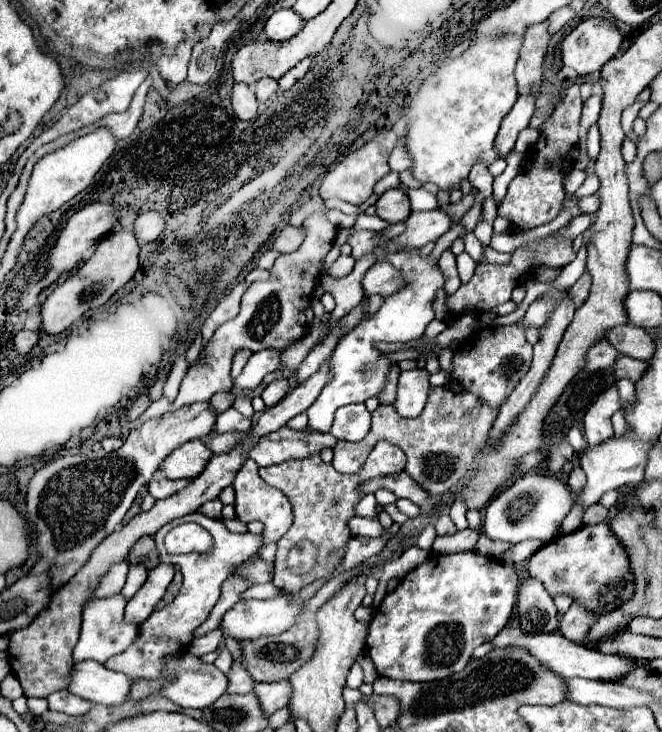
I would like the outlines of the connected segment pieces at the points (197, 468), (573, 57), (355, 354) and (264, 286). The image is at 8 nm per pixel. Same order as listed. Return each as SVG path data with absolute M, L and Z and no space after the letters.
M190 440L188 444L182 444L180 448L176 448L176 452L172 452L172 456L168 456L168 460L164 460L164 464L160 466L160 472L166 478L196 478L208 464L208 460L212 458L212 452L208 452L210 448L202 442L202 440Z
M588 18L562 40L562 62L580 76L598 72L618 54L622 40L622 32L610 20Z
M390 252L388 262L406 274L406 286L394 296L386 298L382 308L368 320L362 320L348 336L344 336L330 358L330 382L322 388L316 402L308 408L308 426L318 432L330 432L334 412L352 402L366 402L384 390L390 366L382 366L382 352L374 348L378 342L412 342L418 340L426 326L434 320L432 302L436 290L444 286L444 276L430 258L420 258L416 252Z
M322 214L310 216L308 220L304 220L302 226L306 230L306 238L304 238L302 246L296 252L292 252L288 256L280 256L276 260L276 264L272 266L272 272L276 274L276 278L254 282L246 290L246 294L242 296L240 314L234 320L222 324L214 332L214 336L202 350L204 356L200 356L200 364L192 364L188 368L188 372L180 384L180 392L178 392L176 400L170 402L166 398L160 398L158 402L150 404L150 408L134 422L134 428L140 428L140 424L150 420L154 414L164 414L168 410L182 408L184 404L210 400L216 392L228 392L230 390L228 372L230 372L232 358L238 350L242 350L242 348L248 348L252 352L258 352L264 348L280 350L280 348L294 344L296 340L300 340L306 334L308 324L306 324L304 310L310 306L314 288L318 284L320 266L336 238L336 226L332 226L326 220L326 216L322 216Z

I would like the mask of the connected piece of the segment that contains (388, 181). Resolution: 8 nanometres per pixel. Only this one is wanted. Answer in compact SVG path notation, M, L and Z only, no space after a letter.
M390 172L388 176L384 176L376 186L374 186L374 194L382 194L384 190L390 190L390 188L400 188L400 178L396 172Z

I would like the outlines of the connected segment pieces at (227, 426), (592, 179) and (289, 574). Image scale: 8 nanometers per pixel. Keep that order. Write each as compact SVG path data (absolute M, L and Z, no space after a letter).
M230 407L217 417L214 430L216 432L248 432L251 426L251 419Z
M590 174L590 176L584 180L584 184L578 188L578 192L574 192L574 198L578 200L578 198L582 198L582 196L594 194L596 190L598 190L598 178L596 178L596 174Z
M380 442L370 452L370 458L366 460L360 474L352 476L336 472L334 466L324 464L318 454L308 456L304 460L288 460L276 466L260 468L260 476L268 484L282 490L288 496L290 504L294 506L294 524L290 526L286 536L278 542L274 586L280 592L296 592L308 586L310 582L332 574L344 556L348 538L352 536L348 530L348 520L354 516L354 508L362 498L358 494L358 484L382 474L402 472L404 464L406 456L400 448L388 442Z

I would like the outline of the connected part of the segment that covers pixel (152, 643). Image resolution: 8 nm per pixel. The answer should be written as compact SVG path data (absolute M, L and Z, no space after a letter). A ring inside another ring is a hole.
M192 512L188 516L170 520L168 524L164 524L154 534L154 540L156 540L156 548L158 548L158 554L160 554L160 562L162 564L178 564L182 574L184 574L184 582L182 582L182 588L180 588L178 596L170 604L166 604L162 610L156 610L140 626L138 638L132 642L132 646L108 660L106 668L114 670L114 672L122 672L122 674L130 676L132 680L140 680L140 678L156 680L162 674L164 666L166 666L164 660L168 660L168 656L180 654L180 650L182 652L186 650L186 646L194 638L194 630L208 618L210 610L218 602L222 582L228 580L232 568L238 562L248 560L250 556L254 556L262 548L262 534L250 534L250 532L246 532L246 534L232 534L232 532L226 530L222 520L208 518L208 516L200 514L200 512ZM184 522L198 522L200 526L204 526L212 534L212 550L210 552L206 552L206 554L182 554L182 556L166 554L166 548L164 548L166 532L170 528L178 526L178 524L184 524Z

